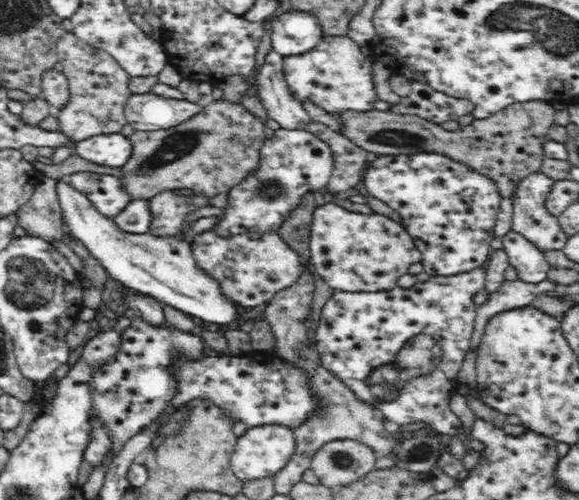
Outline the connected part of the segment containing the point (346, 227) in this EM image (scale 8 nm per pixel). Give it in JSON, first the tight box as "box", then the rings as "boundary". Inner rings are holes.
{"box":[310,203,421,292],"boundary":[[[336,203],[314,210],[310,228],[310,260],[316,274],[335,291],[377,292],[397,286],[397,278],[409,266],[421,262],[421,251],[402,223],[379,213],[365,215],[348,211]]]}

